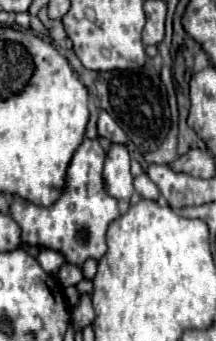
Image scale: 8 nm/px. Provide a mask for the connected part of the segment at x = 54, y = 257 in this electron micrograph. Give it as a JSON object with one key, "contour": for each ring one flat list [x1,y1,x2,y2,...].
{"contour":[[40,250,40,256,38,256,38,262,40,262,40,266,42,266,42,270,46,272,46,274,52,274,52,276,56,276,58,274,58,270,60,270,60,266,64,264,64,258,62,258,62,254,60,252,56,252,56,250]]}

